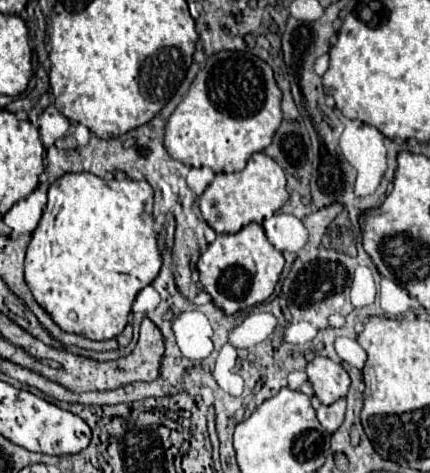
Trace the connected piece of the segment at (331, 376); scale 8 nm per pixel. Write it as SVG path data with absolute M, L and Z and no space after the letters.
M314 357L306 365L308 381L314 387L314 395L320 403L330 405L340 397L346 397L350 387L350 377L340 363L334 363L328 357Z

